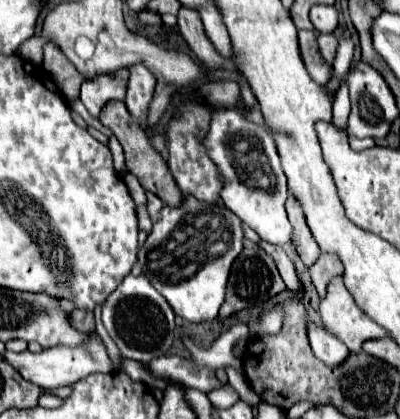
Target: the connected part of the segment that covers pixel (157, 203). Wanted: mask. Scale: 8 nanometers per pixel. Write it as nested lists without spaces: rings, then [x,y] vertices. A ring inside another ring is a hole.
[[[147,192],[147,200],[149,200],[149,204],[147,204],[147,210],[149,210],[149,216],[151,216],[151,220],[155,222],[157,218],[159,218],[159,210],[163,208],[163,202],[153,194],[153,192]]]

